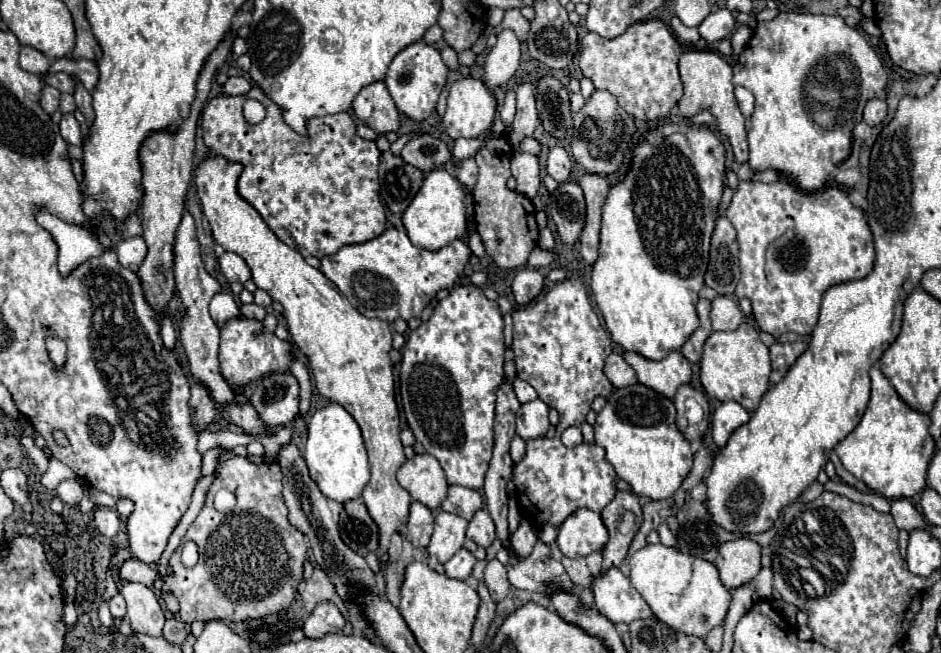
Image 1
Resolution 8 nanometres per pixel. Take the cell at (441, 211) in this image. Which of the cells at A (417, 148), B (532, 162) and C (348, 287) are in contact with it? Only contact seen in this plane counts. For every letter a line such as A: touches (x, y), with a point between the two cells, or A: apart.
A: touches (435, 168)
B: apart
C: touches (428, 248)

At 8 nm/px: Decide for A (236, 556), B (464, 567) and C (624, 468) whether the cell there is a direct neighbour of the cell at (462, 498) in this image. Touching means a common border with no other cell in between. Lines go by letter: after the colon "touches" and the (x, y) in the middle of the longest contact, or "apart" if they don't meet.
A: apart
B: apart
C: apart

